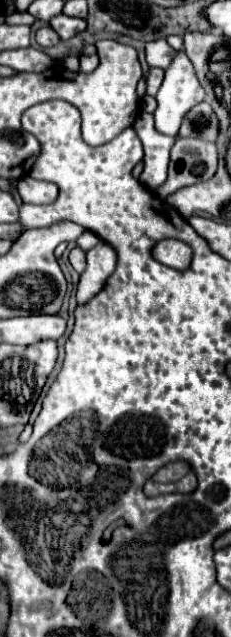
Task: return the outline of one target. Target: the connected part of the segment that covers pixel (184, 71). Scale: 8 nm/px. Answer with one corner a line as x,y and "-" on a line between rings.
177,53
169,71
165,71
163,85
157,93
157,111
155,111
155,129
161,135
177,137
181,119
185,113
201,103
205,97
203,87
197,81
195,69
185,53

